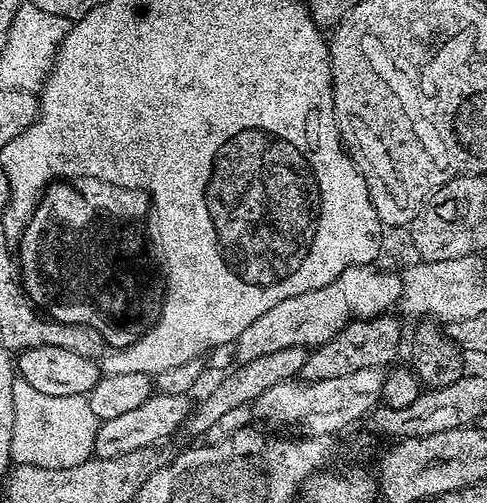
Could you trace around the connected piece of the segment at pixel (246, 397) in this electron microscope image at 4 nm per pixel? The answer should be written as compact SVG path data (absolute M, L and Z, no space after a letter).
M302 347L278 349L275 353L266 353L263 357L254 357L254 361L246 361L233 366L223 376L225 379L201 403L193 406L191 415L184 422L183 430L189 431L192 435L207 436L210 425L214 425L214 421L219 421L229 409L252 405L260 394L265 393L266 389L295 380L299 376L302 365L306 365L307 356L308 351Z

